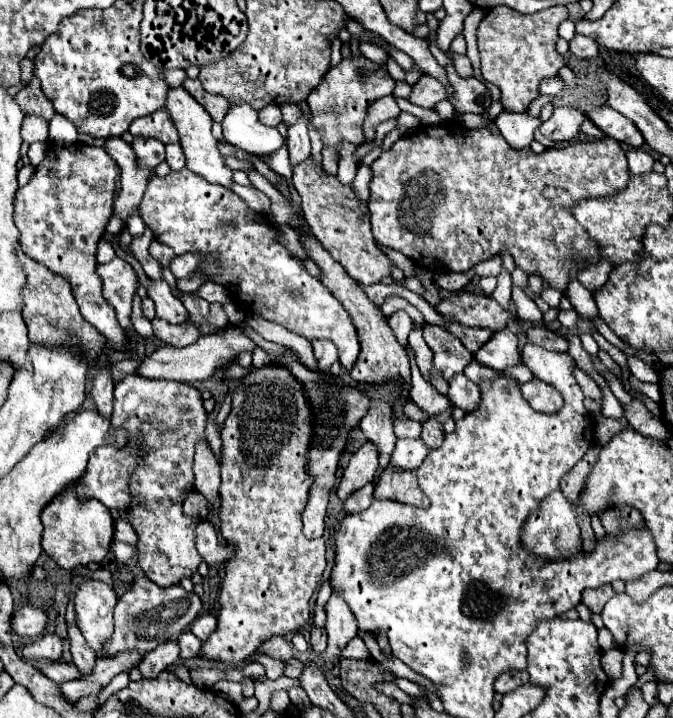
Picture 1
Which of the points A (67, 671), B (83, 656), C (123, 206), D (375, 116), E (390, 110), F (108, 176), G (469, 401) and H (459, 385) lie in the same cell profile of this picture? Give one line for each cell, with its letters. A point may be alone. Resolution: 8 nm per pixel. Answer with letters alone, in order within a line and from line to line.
A
B
C
D E
F
G H

